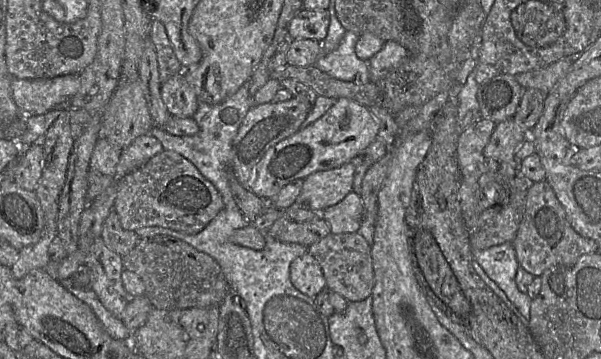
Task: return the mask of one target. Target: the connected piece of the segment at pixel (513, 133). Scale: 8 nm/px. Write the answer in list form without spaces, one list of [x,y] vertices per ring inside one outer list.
[[[513,118],[496,124],[483,154],[498,162],[516,163],[516,151],[527,139],[524,130]]]

